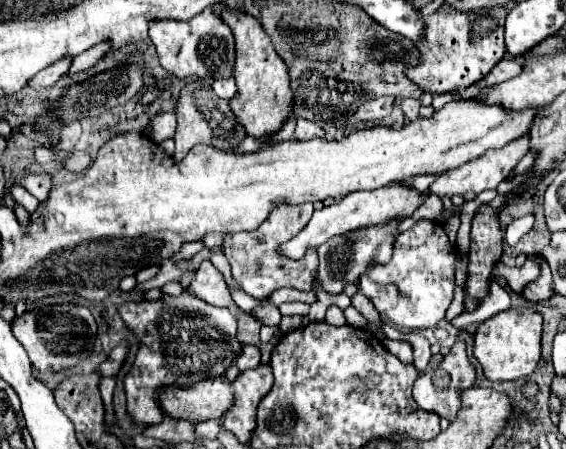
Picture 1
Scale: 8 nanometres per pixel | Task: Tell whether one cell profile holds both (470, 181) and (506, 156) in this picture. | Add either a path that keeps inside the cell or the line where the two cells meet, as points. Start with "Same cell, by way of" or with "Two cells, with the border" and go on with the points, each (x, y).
Same cell, by way of (491, 167)

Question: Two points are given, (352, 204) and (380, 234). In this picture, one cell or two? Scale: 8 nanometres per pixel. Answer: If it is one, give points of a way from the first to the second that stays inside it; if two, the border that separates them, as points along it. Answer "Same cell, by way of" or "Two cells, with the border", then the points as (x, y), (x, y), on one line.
Two cells, with the border (316, 248), (325, 244), (325, 241), (328, 241), (331, 237), (353, 232), (355, 229), (370, 228), (373, 225), (391, 222), (399, 223)

